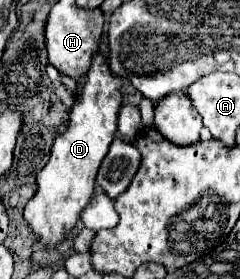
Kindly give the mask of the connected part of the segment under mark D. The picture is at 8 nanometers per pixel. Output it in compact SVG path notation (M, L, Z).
M97 50L85 78L79 80L75 104L69 112L69 126L55 138L47 166L37 174L37 194L25 206L25 222L47 248L59 246L59 242L75 228L81 210L89 204L97 170L117 130L121 100L121 80L113 76L107 58Z

